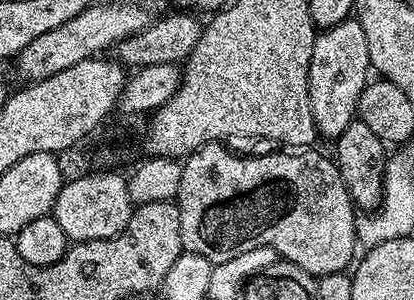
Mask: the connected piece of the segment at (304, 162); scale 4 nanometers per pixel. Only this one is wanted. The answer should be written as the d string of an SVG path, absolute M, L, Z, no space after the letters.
M210 142L208 146L202 146L200 150L194 150L188 154L183 162L181 172L181 188L177 205L181 216L181 240L186 253L200 254L205 256L213 264L233 260L233 256L241 256L241 252L249 252L249 248L261 248L268 246L278 252L280 259L285 262L292 262L297 268L301 268L304 274L318 276L320 274L332 274L333 272L344 272L352 265L356 257L357 239L355 237L355 224L357 221L357 207L352 202L345 180L341 176L338 166L330 157L323 154L314 154L316 151L311 148L302 152L283 152L287 154L255 154L252 158L242 158L239 154L230 154L226 145L218 142Z

